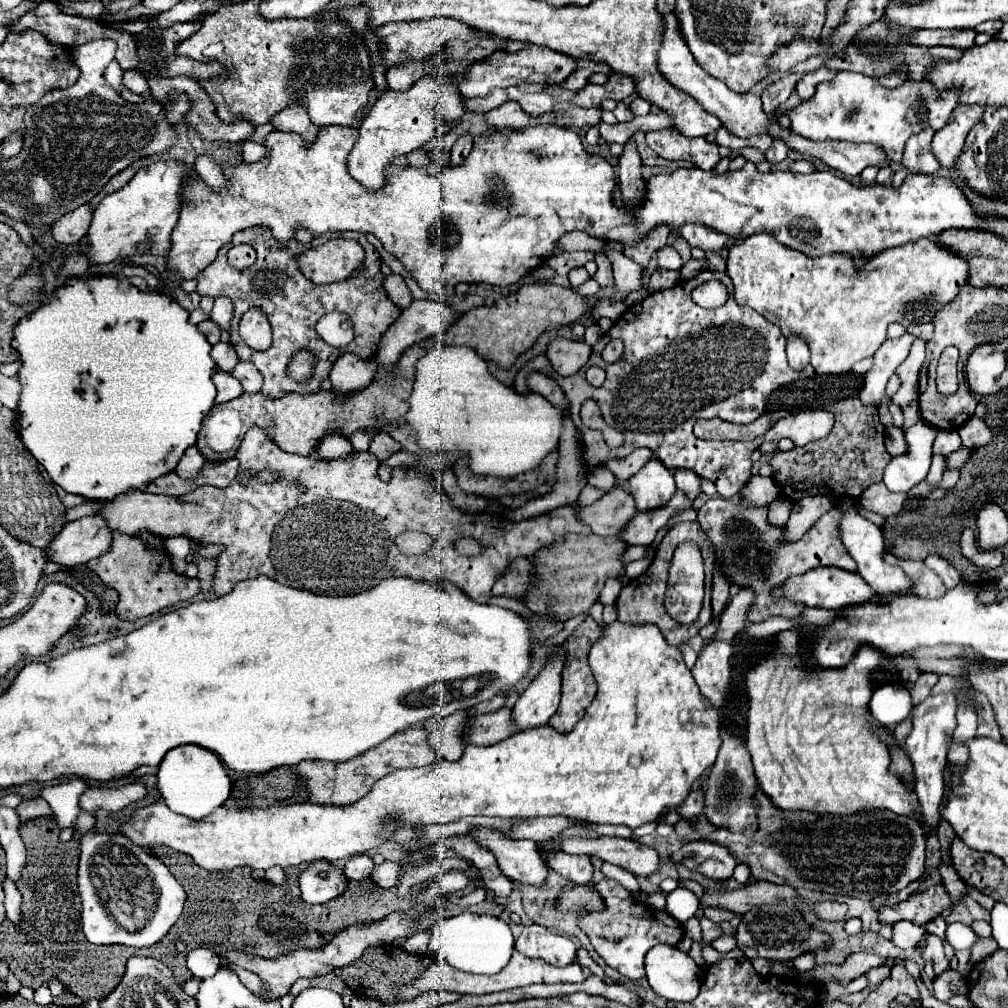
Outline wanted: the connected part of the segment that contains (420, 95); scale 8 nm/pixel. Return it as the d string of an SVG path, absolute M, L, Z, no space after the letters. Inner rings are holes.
M437 75L421 77L409 91L385 91L359 127L359 139L349 153L349 173L369 189L379 189L383 185L383 169L395 157L417 151L433 137L449 133L455 123L467 113L465 99L451 79ZM439 115L445 115L447 125L441 123Z

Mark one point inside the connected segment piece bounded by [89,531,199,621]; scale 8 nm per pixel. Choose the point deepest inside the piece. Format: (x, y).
(144, 579)

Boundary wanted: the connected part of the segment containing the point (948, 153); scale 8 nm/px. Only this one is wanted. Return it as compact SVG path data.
M957 105L947 125L935 133L931 151L941 167L949 169L957 165L957 159L963 153L965 139L971 127L979 121L981 113L983 113L983 107L979 105Z

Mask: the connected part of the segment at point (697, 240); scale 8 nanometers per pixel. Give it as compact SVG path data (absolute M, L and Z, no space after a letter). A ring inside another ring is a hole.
M687 223L685 227L681 227L681 237L685 237L685 241L691 247L699 247L703 251L713 251L713 253L721 253L727 245L727 235L695 223Z

